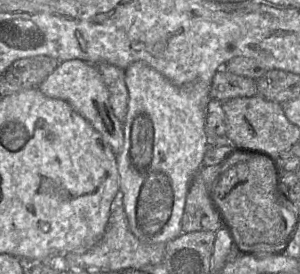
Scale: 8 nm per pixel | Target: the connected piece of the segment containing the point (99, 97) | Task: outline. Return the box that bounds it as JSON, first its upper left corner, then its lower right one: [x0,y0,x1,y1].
[39,59,124,155]

